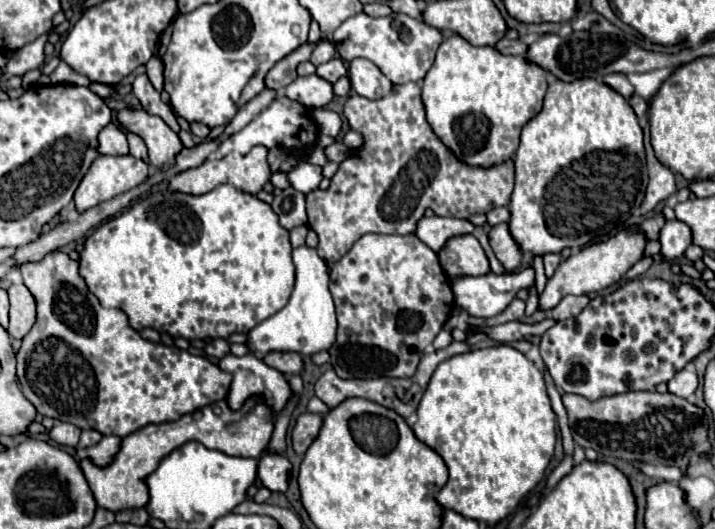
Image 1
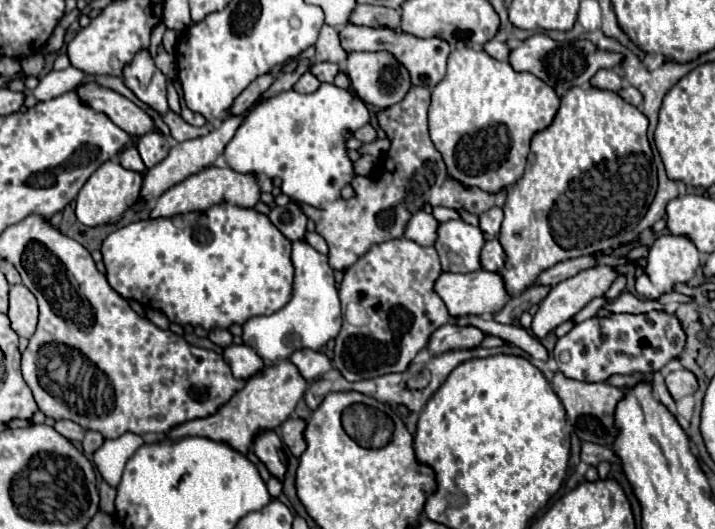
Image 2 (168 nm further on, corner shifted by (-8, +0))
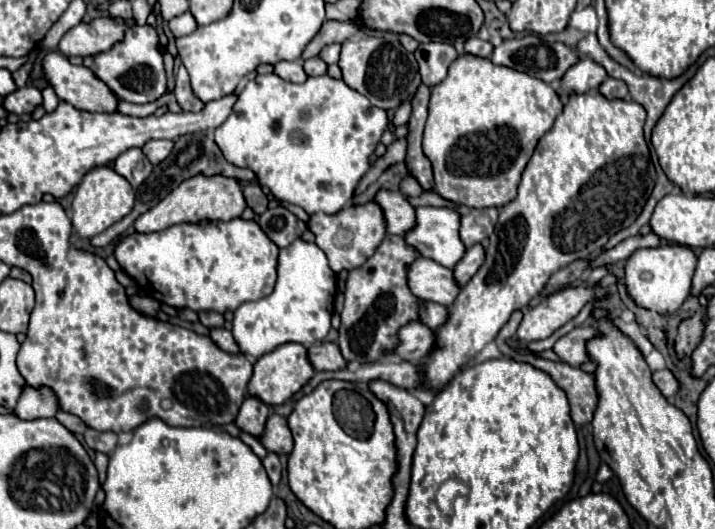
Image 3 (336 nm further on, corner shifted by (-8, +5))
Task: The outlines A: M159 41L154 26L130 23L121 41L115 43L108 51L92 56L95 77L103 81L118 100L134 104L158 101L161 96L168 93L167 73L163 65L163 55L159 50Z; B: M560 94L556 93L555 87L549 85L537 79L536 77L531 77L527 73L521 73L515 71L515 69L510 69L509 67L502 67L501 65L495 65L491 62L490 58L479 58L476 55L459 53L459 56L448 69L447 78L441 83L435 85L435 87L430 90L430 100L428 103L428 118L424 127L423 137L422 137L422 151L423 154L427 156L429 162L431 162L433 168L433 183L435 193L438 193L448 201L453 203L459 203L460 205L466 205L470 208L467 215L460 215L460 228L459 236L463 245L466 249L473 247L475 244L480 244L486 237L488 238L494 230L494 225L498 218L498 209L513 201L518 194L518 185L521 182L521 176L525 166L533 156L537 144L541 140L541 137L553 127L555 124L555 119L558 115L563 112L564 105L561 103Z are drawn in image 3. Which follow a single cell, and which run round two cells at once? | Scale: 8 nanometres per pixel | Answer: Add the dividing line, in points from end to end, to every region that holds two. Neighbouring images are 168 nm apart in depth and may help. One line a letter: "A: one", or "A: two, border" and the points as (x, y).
A: one
B: two, border (470, 208), (490, 206), (497, 210)

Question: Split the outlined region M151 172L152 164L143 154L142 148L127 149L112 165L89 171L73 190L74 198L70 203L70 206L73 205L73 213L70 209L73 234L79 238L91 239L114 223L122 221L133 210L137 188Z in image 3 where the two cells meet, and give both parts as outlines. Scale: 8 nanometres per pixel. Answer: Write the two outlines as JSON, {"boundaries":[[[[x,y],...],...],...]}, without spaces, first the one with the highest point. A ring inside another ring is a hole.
{"boundaries":[[[[142,148],[127,149],[111,166],[118,175],[127,179],[133,190],[137,190],[152,172],[152,164],[143,154]]],[[[111,165],[97,167],[89,171],[82,177],[73,193],[74,198],[70,203],[70,206],[73,205],[73,213],[70,209],[73,234],[85,239],[100,235],[100,233],[112,227],[114,223],[122,221],[133,210],[136,196],[136,190],[133,190],[127,179],[118,175]]]]}

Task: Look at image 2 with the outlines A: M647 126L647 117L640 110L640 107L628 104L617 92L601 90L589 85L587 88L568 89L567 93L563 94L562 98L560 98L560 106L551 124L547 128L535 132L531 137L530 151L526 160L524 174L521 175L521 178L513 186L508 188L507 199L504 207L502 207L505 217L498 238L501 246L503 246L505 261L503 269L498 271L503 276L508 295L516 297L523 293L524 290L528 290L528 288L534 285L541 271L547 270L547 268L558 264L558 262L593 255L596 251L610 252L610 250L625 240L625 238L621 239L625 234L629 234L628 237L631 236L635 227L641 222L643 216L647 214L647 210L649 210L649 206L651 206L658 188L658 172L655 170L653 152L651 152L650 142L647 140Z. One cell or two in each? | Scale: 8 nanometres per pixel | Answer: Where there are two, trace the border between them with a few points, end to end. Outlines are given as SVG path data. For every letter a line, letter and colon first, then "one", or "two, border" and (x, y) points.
A: one

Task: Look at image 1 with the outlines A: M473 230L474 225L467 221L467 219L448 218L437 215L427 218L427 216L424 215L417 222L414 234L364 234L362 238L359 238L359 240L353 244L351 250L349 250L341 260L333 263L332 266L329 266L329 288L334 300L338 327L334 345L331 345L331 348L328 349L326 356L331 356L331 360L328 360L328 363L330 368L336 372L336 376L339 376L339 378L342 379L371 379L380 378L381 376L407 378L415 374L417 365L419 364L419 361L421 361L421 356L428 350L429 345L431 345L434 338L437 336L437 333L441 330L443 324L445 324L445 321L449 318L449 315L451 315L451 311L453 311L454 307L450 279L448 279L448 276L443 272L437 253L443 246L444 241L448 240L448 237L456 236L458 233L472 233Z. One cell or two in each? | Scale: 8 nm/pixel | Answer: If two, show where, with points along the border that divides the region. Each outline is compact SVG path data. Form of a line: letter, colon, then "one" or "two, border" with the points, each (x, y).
A: two, border (413, 235), (416, 235), (436, 253)

